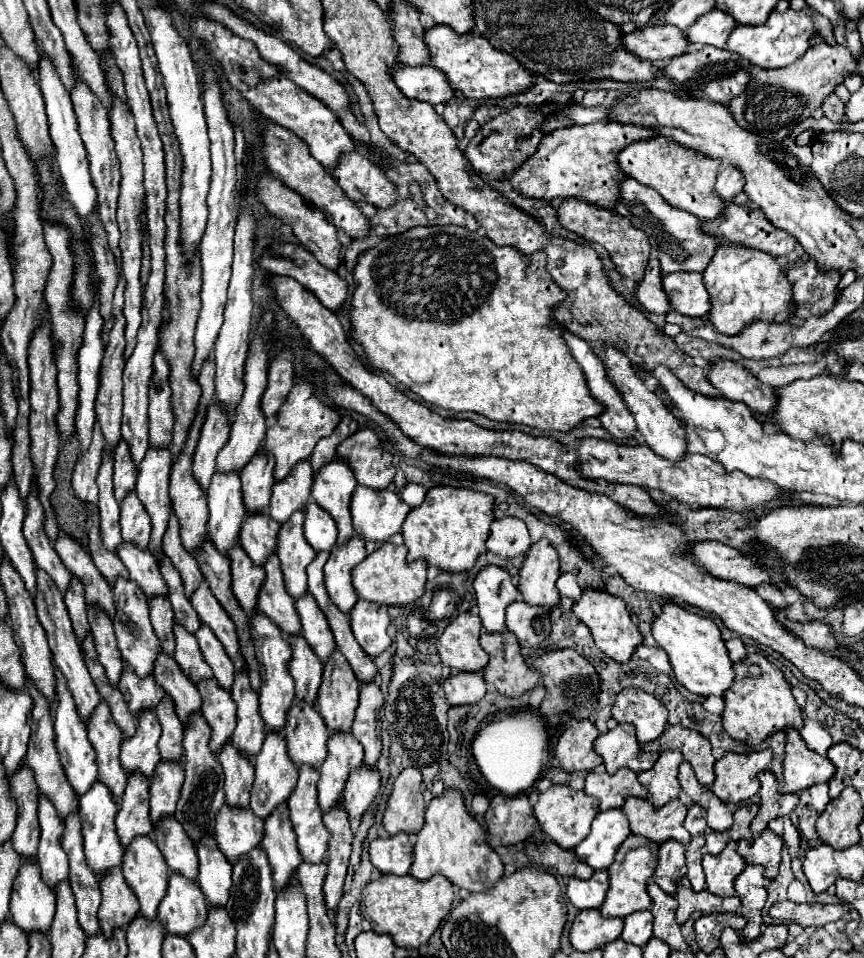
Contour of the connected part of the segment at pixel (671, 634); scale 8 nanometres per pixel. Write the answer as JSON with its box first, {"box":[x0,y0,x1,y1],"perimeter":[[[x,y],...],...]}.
{"box":[651,601,735,697],"perimeter":[[[667,601],[661,605],[661,615],[655,617],[651,625],[651,633],[659,643],[659,647],[663,647],[665,653],[669,655],[671,667],[675,671],[675,679],[687,691],[707,697],[707,695],[723,695],[731,687],[735,679],[733,663],[723,643],[721,631],[711,619],[689,613],[677,603]]]}

